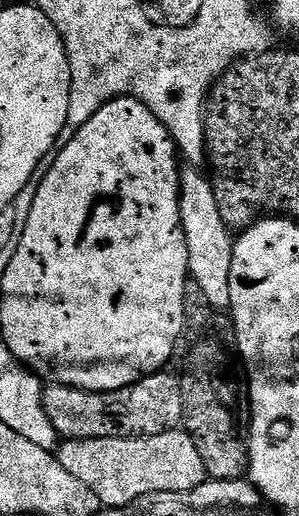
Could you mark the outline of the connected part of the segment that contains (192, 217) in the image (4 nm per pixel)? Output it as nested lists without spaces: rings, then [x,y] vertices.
[[[190,165],[184,166],[179,172],[179,204],[181,205],[181,223],[185,233],[187,246],[187,269],[190,278],[201,285],[205,293],[222,297],[229,293],[229,269],[233,269],[233,232],[225,225],[221,217],[221,209],[217,209],[217,197],[210,178],[200,168]]]

